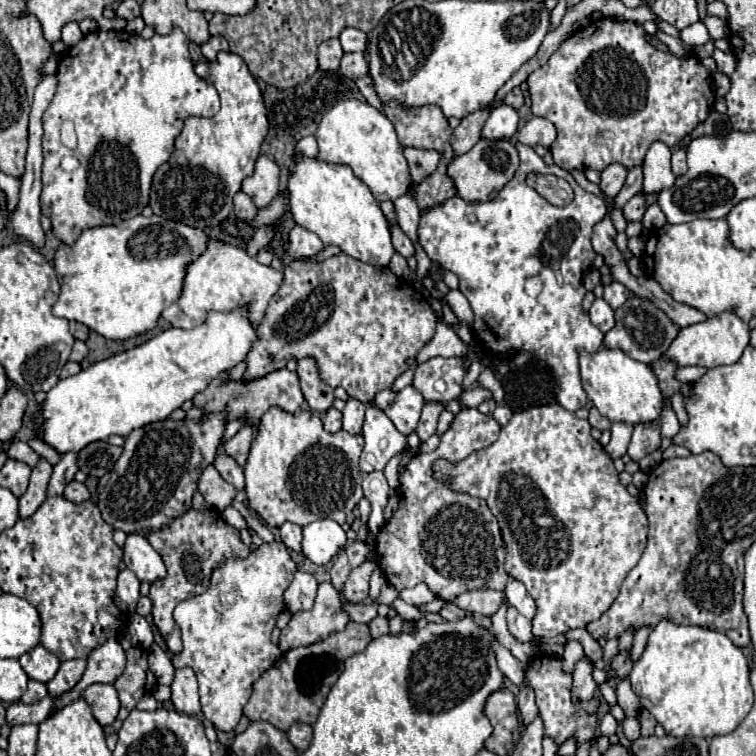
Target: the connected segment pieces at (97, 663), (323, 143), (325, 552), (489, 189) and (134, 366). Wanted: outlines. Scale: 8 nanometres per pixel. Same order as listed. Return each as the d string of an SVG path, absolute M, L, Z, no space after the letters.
M109 638L105 644L101 644L89 654L87 670L83 678L77 682L73 690L67 692L67 698L63 698L63 702L59 702L57 708L63 708L67 702L73 702L75 698L79 698L81 692L95 682L113 684L115 678L123 672L123 666L125 666L125 652L117 638Z
M341 100L321 118L315 136L319 142L319 158L351 166L355 176L367 184L377 202L395 200L409 190L411 176L403 148L393 124L381 110L363 100Z
M315 520L303 526L303 554L315 564L327 564L345 546L347 538L343 528L329 520Z
M479 140L467 154L461 154L451 162L447 174L453 178L457 186L457 196L463 198L465 202L475 204L495 198L501 192L501 188L513 178L517 168L519 168L519 156L511 140L495 140L495 142Z
M247 306L229 312L209 312L207 320L191 330L163 330L137 348L59 380L47 392L43 404L45 424L41 438L59 454L79 452L91 442L107 440L111 434L125 438L139 426L165 420L183 402L203 392L219 374L245 362L257 338L257 328L249 318Z

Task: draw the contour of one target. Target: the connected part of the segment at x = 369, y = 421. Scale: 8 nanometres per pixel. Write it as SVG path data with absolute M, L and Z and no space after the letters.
M371 404L367 406L363 436L365 448L359 464L363 474L383 470L393 456L401 454L407 448L405 436L393 426L393 422L381 410L375 410Z

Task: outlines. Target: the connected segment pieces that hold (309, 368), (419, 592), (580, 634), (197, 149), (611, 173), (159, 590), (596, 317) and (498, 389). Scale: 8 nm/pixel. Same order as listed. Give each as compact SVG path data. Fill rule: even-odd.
M301 358L297 362L297 374L301 380L303 396L313 412L327 412L333 404L333 388L319 378L317 364L313 358Z
M417 584L413 588L407 588L399 594L399 598L403 598L407 604L413 604L413 606L419 606L419 604L429 604L433 602L437 596L429 590L427 584Z
M569 630L565 636L567 636L567 640L577 640L577 642L581 642L583 648L585 648L585 654L587 654L593 662L597 662L597 660L603 658L603 648L601 648L601 644L599 644L587 630Z
M219 52L213 62L197 62L195 72L215 86L221 96L221 110L213 118L189 116L185 120L185 126L175 140L175 152L165 164L167 168L159 168L153 176L149 206L153 208L153 214L165 220L201 228L211 238L225 240L219 224L233 210L233 196L239 192L243 178L251 176L255 170L255 160L259 158L269 122L259 84L241 56Z
M611 164L607 166L603 172L601 172L601 190L607 194L607 196L617 196L619 190L623 188L625 184L625 178L627 178L627 168L623 164Z
M189 508L183 516L173 518L167 528L161 528L157 532L151 532L147 536L149 544L161 554L167 576L151 584L149 598L153 602L153 622L159 628L163 640L167 642L169 650L177 654L181 650L181 632L179 626L173 620L173 610L179 602L199 596L209 588L209 578L215 566L221 566L227 558L247 558L251 552L249 546L245 546L239 538L239 530L229 526L217 510L193 510Z
M595 298L591 310L589 310L589 318L593 322L593 326L597 326L603 334L609 332L615 326L615 318L613 318L613 310L611 306L603 300L603 298Z
M483 367L479 376L479 384L492 392L493 398L499 406L504 401L505 393L501 382L496 379L493 369L490 367Z

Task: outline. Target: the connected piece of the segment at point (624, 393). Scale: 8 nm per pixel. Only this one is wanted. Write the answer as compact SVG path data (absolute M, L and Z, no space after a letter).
M601 348L599 352L593 354L579 350L579 366L581 366L581 382L587 392L587 398L611 422L641 424L659 418L661 390L657 386L657 376L647 364L629 358L623 350Z

